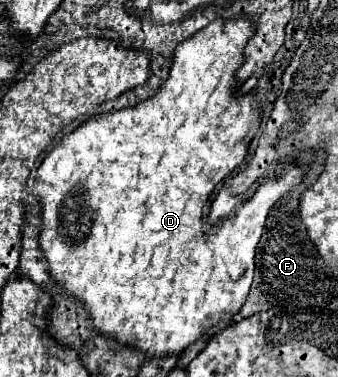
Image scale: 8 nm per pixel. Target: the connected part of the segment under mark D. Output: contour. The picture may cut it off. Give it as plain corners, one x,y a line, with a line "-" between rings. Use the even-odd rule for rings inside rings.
239,16
235,20
221,20
221,18
213,20
203,30
195,32
191,38
183,40
177,46
169,78
167,78
167,82
163,84
163,88
155,96
151,96
145,102
139,102
133,108
125,108
125,110
93,116
83,126
79,126
75,132
65,136
45,156
41,166
31,172
31,176
27,180
27,192
31,192
31,194
37,192
37,198
39,198
39,204
41,204
39,248
41,248
43,256
47,258
51,280
57,282
73,298
81,300
83,308
91,316
93,330
97,330
103,338
111,338
111,340
117,340
119,344
131,346
137,352
145,354
147,358
153,358
153,360
163,360
167,356
179,356
189,344
193,344
201,336
219,334
219,332
209,332
209,330
213,326
221,324
225,320
225,316
227,316
227,326
231,326
231,320
241,310
241,306
245,304
249,288
251,288
251,282
253,282
253,270
255,270
253,258
255,258
255,248
257,248
257,244
261,240
261,234
263,234
263,228
265,228
265,220
267,220
273,204
285,194
285,190
293,190
301,182
301,178
305,174
303,168
283,166
281,174
277,178
267,178
256,190
252,198
244,202
233,216
227,217
227,220
222,221
217,228
207,228
207,212
209,212
209,206
211,206
213,192
227,178
227,174
235,172
239,168
239,162
245,160
249,142
253,140
255,132
261,126
259,104
253,100
251,94
245,94
243,98
237,98
237,88
235,88
235,78
233,78
235,70
243,62
245,42
251,36
253,36
253,26
251,26
251,20
247,16
-
67,200
73,200
73,210
67,208

